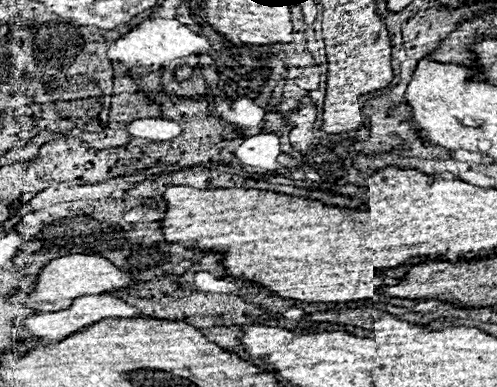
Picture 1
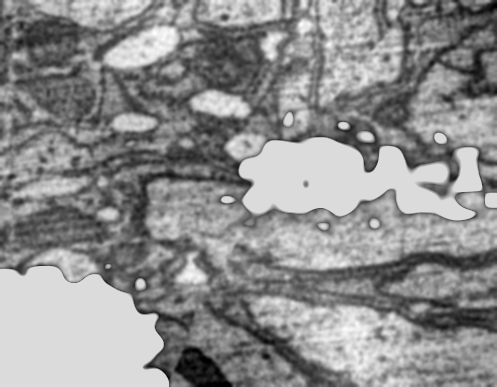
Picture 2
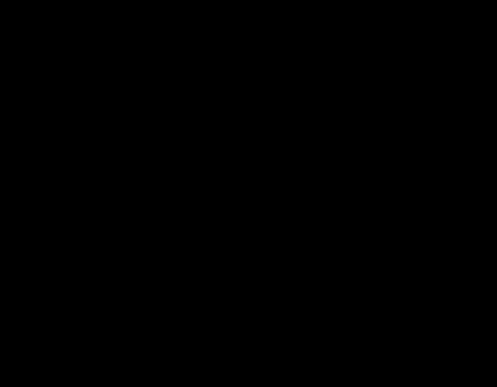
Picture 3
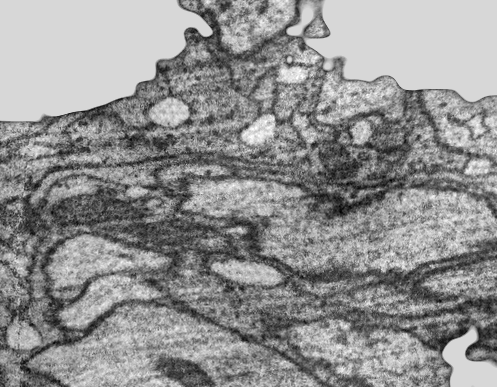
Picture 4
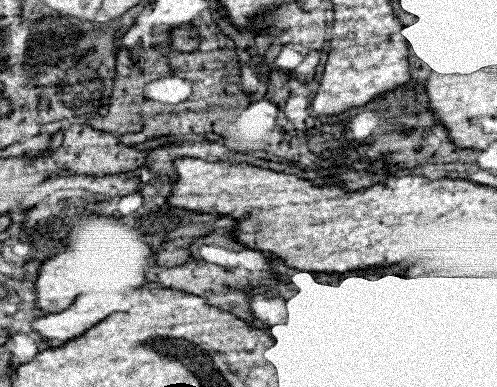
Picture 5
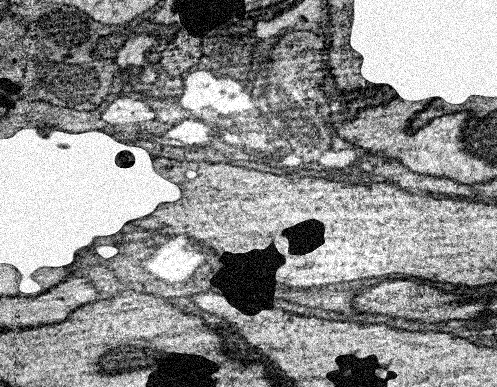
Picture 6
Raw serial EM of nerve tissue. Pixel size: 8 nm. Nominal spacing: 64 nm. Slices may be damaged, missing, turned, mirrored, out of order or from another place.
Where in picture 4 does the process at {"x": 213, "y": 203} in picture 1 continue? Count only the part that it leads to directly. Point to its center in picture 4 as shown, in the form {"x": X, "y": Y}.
{"x": 403, "y": 230}

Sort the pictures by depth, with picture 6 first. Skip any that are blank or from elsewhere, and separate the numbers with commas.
6, 2, 1, 5, 4

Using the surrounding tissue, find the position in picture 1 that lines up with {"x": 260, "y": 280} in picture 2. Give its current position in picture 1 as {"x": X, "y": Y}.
{"x": 250, "y": 311}

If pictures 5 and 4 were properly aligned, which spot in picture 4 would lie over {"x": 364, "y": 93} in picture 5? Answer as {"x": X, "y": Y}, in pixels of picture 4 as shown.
{"x": 362, "y": 102}

